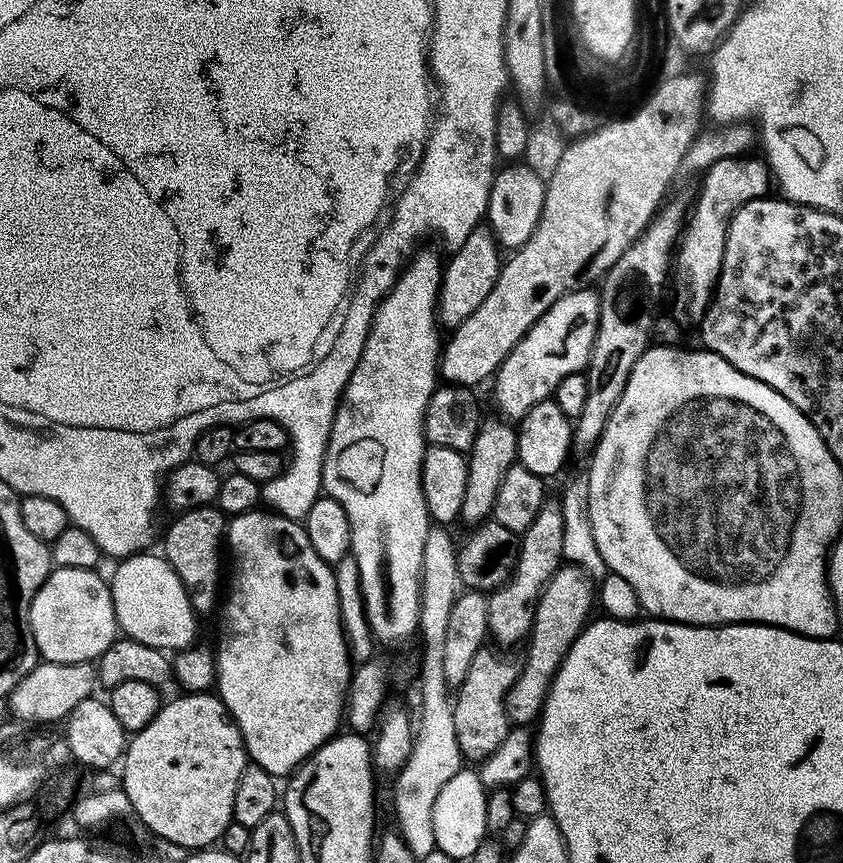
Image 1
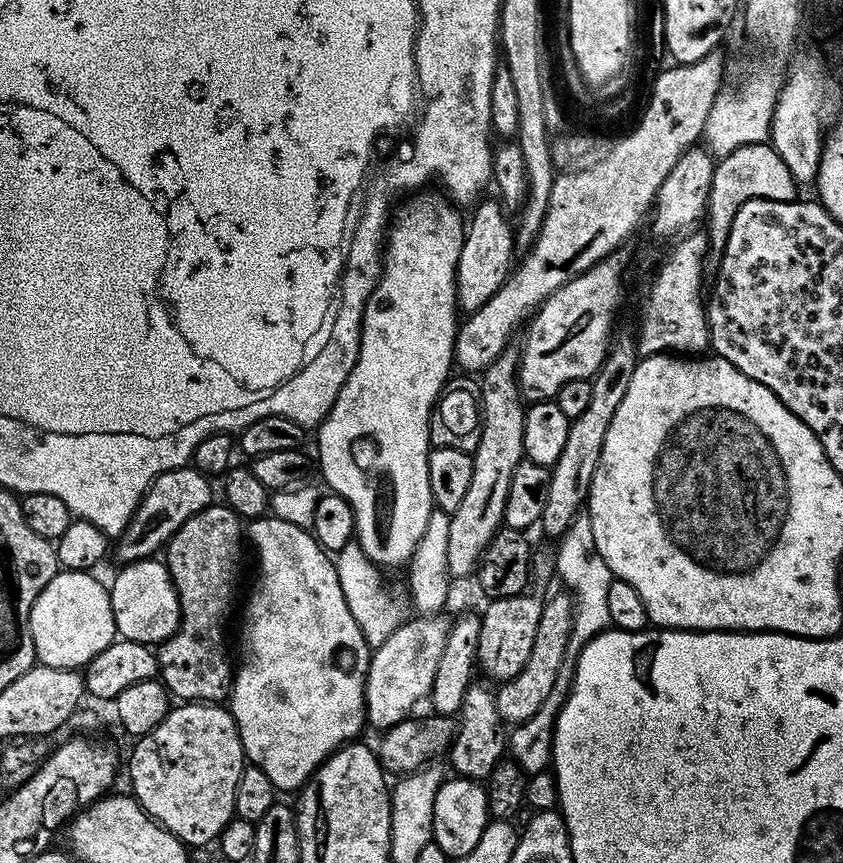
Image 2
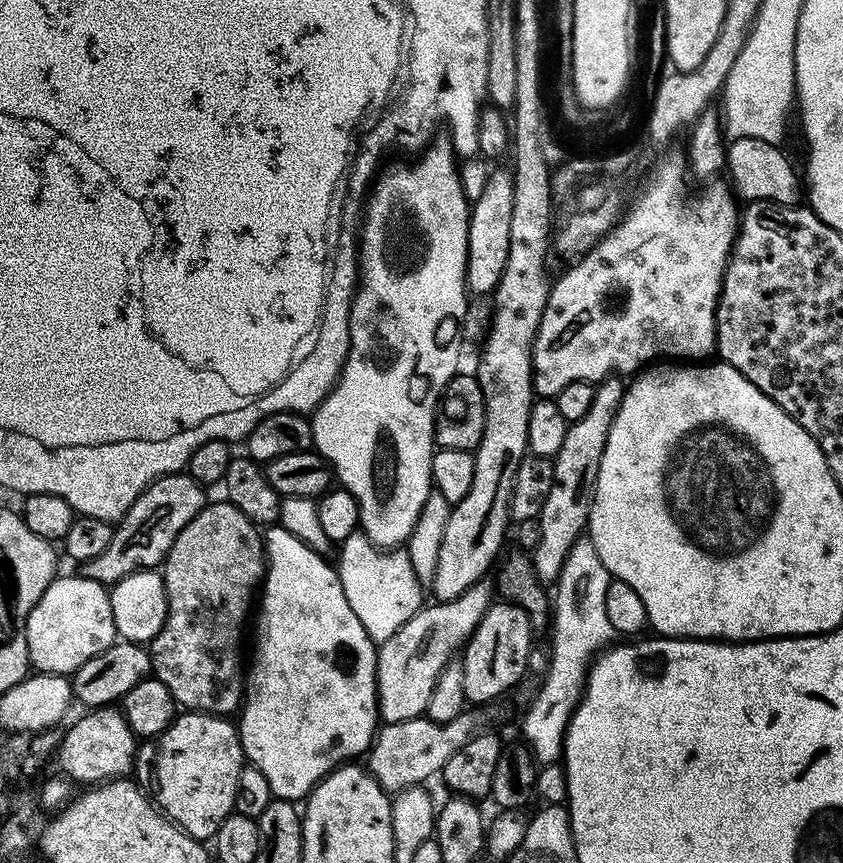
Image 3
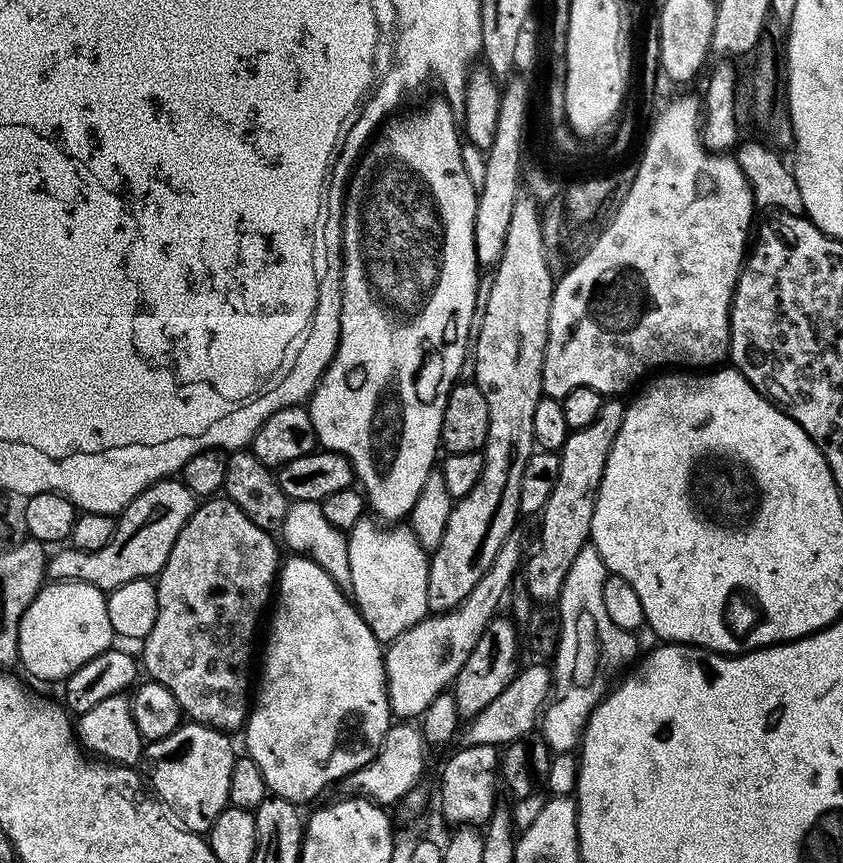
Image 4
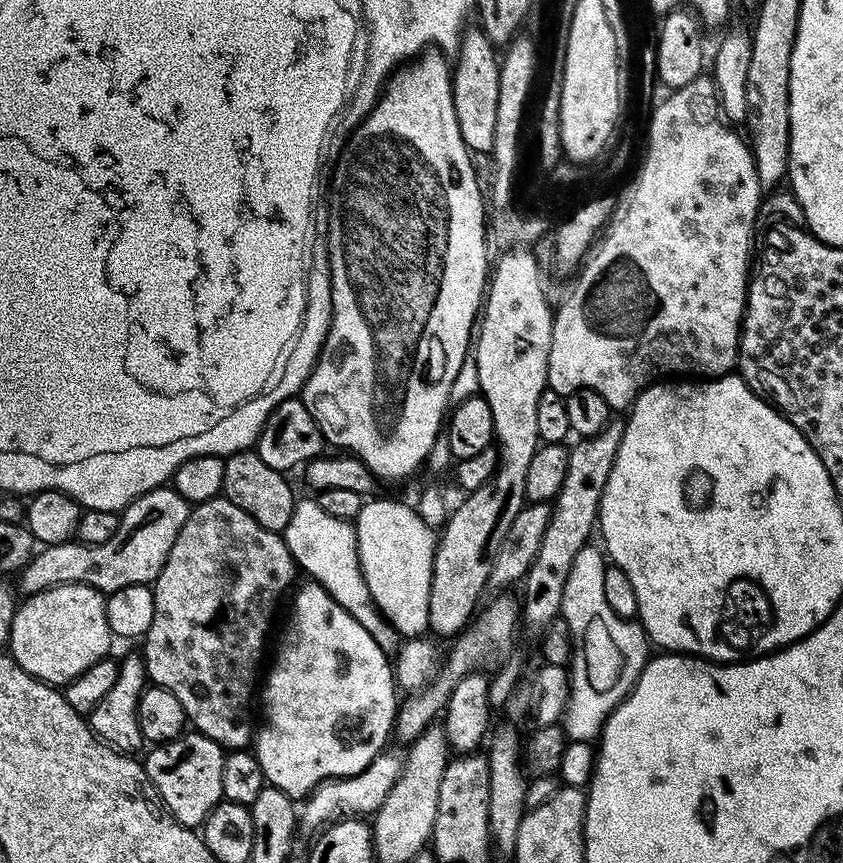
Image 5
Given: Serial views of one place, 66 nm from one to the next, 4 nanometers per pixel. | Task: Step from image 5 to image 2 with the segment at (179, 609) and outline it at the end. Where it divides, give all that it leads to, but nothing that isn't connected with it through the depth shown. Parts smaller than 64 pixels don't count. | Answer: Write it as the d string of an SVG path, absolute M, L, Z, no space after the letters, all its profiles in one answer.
M213 502L186 518L167 542L162 560L176 588L180 624L176 632L159 645L156 662L160 683L175 699L177 696L177 701L224 702L229 699L234 660L228 657L228 619L236 604L243 544L245 547L246 528L241 517L220 502Z

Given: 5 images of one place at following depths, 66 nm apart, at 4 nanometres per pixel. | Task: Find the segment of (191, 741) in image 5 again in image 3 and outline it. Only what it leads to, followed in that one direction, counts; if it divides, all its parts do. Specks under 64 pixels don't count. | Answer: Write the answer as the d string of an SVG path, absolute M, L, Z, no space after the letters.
M185 711L161 736L145 739L137 747L134 776L177 828L195 840L208 842L236 807L238 774L245 763L240 733L231 719Z

